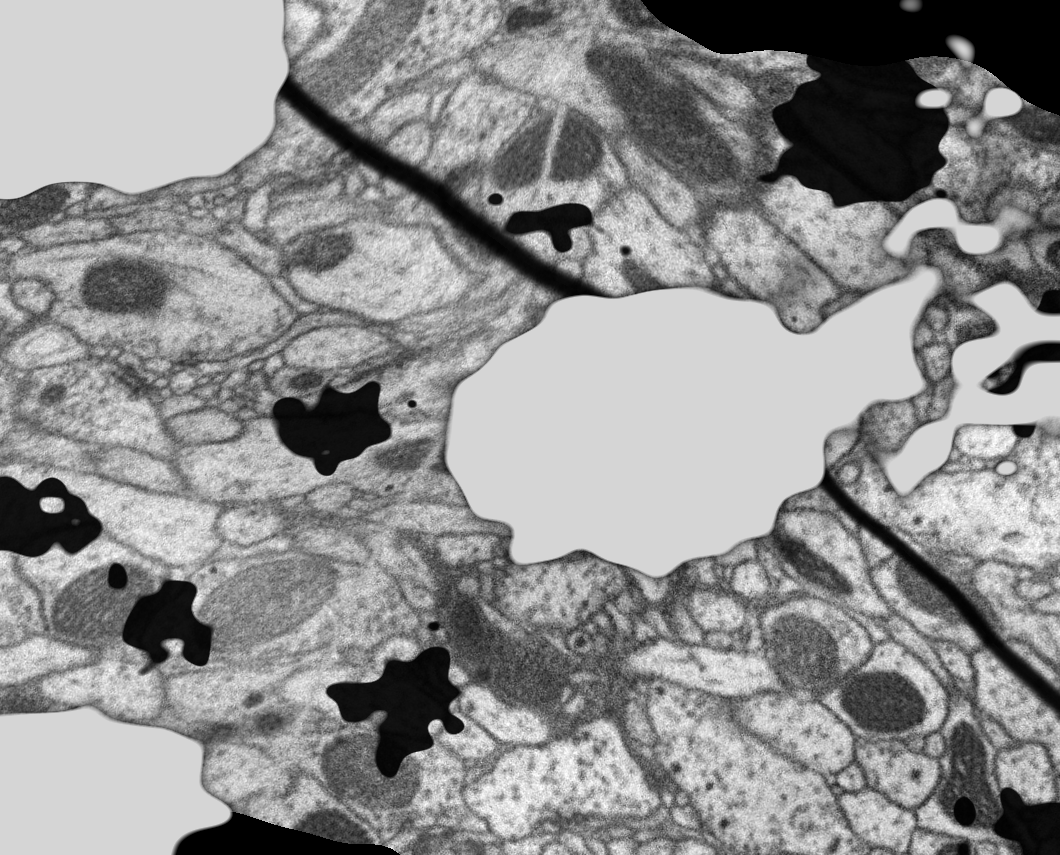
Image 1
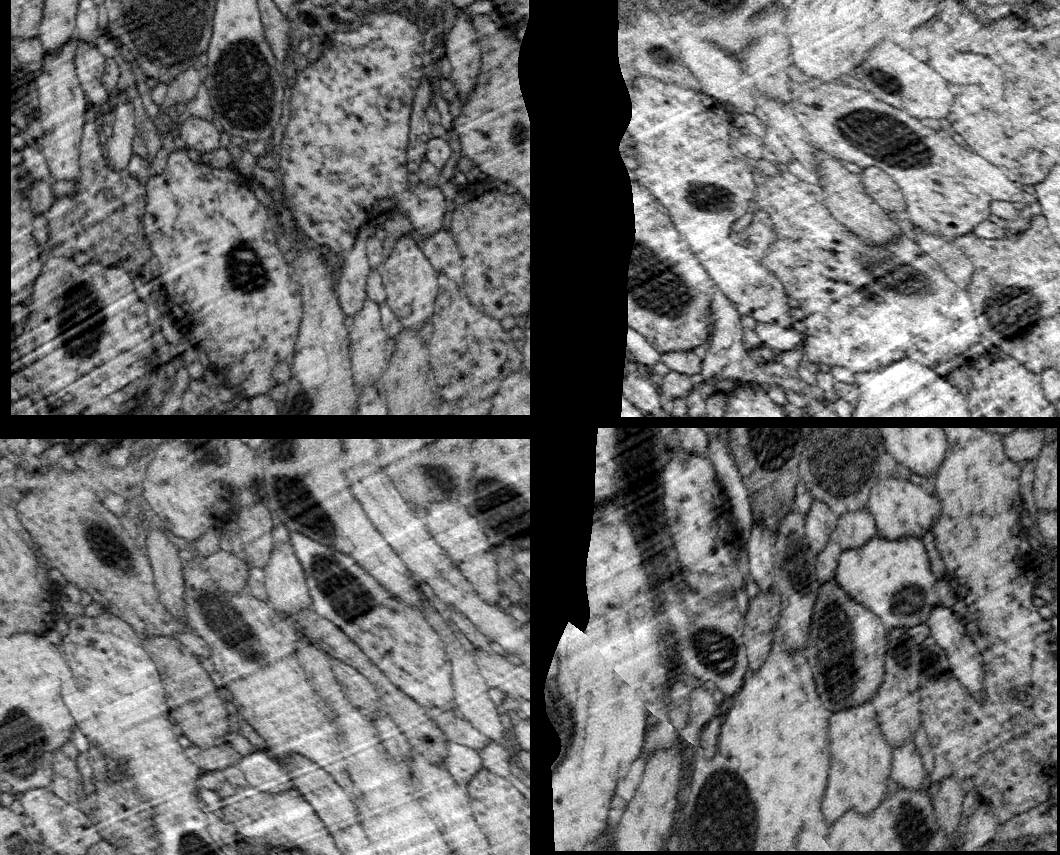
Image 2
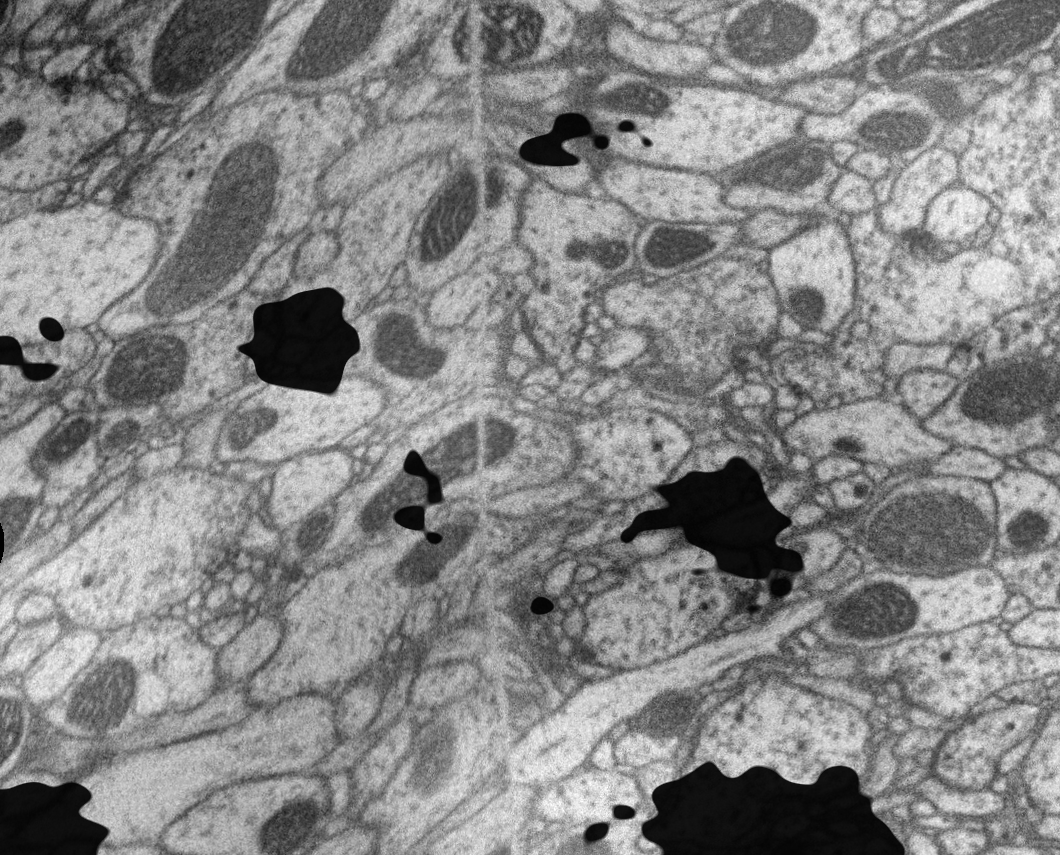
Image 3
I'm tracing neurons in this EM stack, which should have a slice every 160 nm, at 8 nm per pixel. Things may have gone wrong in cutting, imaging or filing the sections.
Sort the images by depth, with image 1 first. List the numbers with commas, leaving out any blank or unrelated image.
1, 3, 2

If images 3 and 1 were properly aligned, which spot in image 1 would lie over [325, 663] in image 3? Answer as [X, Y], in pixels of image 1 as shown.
[211, 481]

